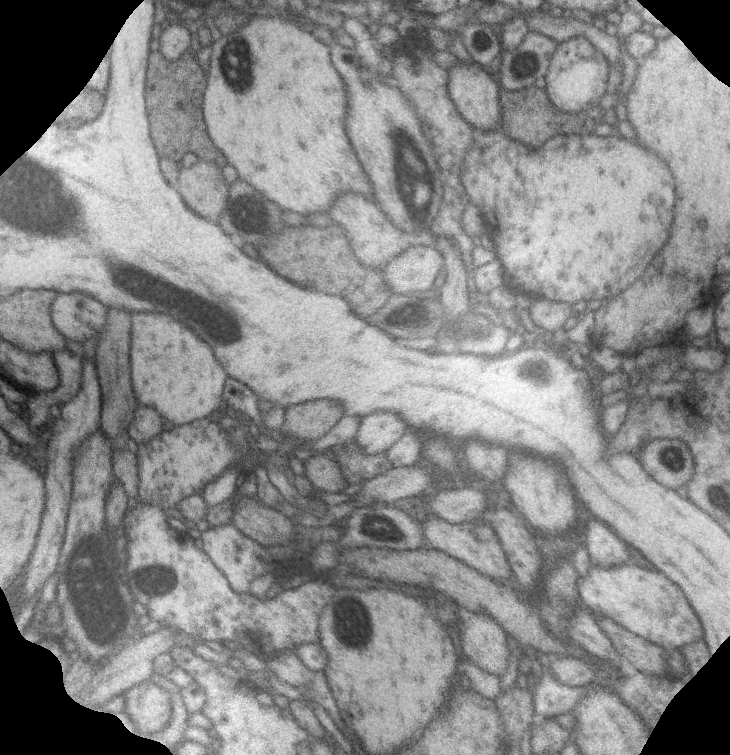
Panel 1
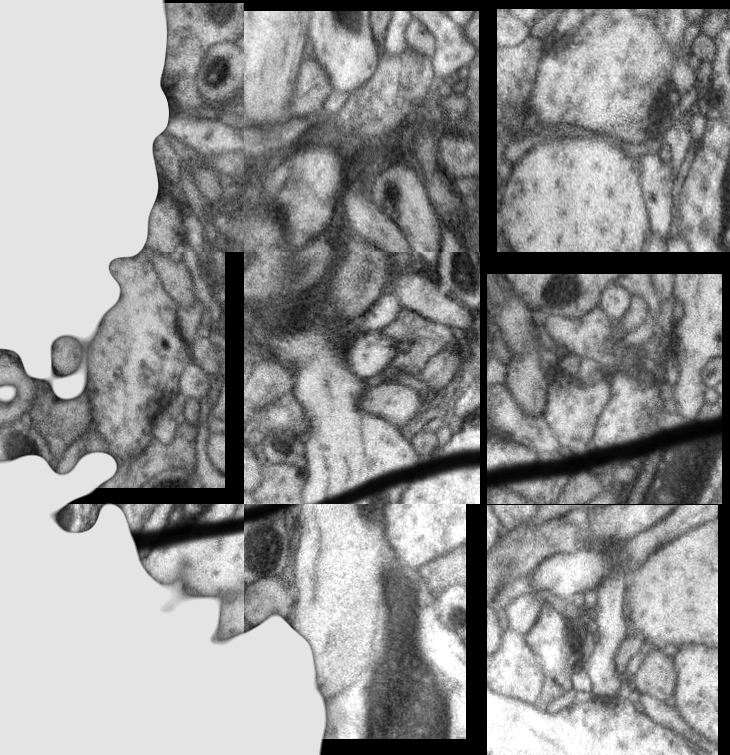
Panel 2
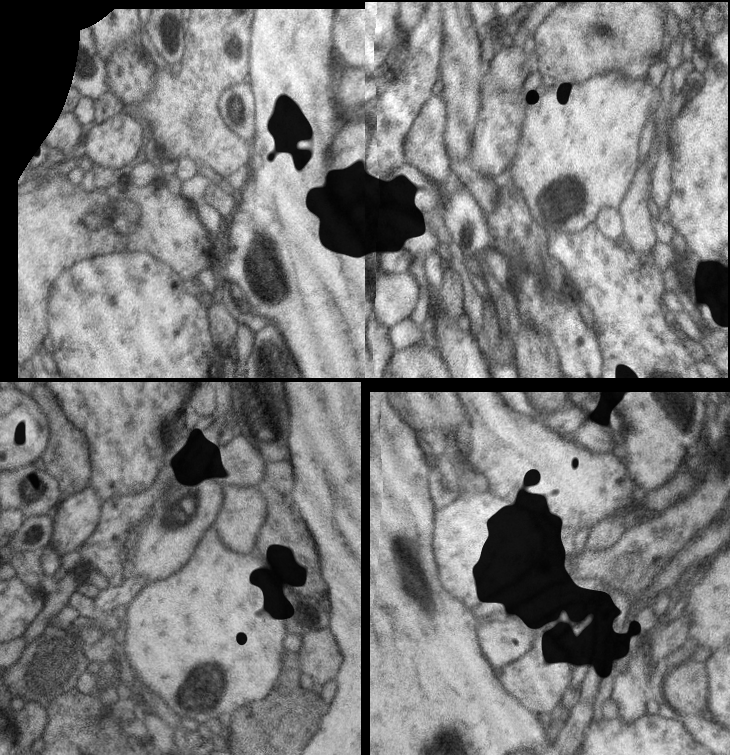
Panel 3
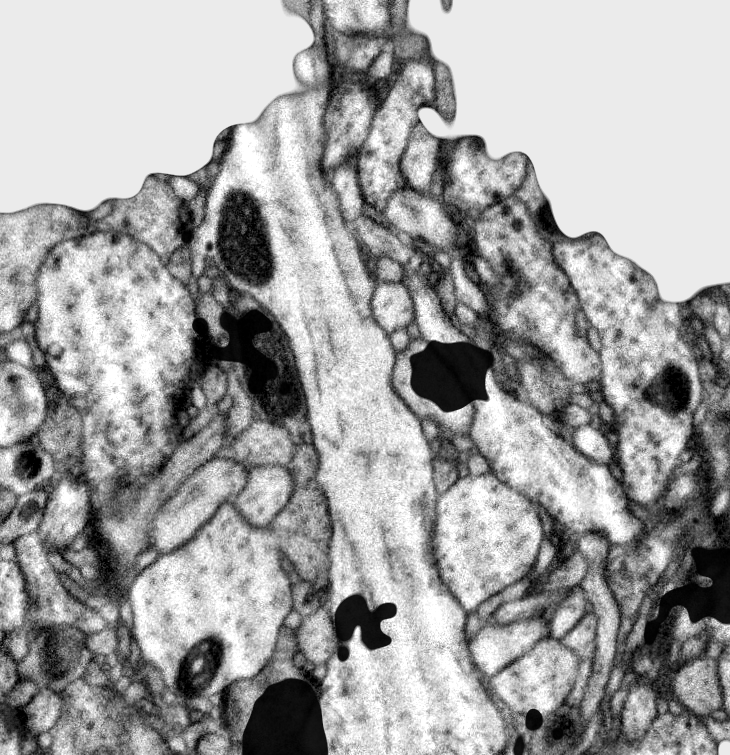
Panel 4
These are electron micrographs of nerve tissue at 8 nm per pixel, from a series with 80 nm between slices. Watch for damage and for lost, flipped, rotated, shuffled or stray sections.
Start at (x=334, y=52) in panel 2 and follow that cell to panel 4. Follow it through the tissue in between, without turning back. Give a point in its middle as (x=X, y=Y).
(x=356, y=3)

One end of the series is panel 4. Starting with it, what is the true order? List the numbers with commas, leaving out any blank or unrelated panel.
4, 3, 1, 2

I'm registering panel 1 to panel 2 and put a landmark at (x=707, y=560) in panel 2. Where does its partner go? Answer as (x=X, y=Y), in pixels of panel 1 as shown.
(x=4, y=538)

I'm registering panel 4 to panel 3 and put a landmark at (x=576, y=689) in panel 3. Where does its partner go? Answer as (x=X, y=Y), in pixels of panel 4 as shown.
(x=577, y=693)

